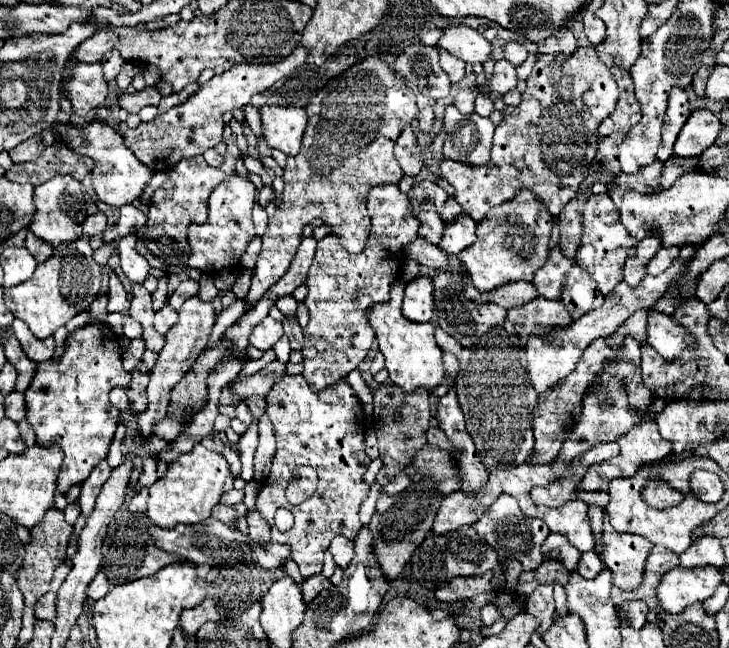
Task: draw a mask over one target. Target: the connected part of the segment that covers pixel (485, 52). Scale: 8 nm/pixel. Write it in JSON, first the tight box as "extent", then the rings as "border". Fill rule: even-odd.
{"extent":[438,25,492,63],"border":[[[448,25],[442,29],[438,47],[466,63],[482,63],[490,57],[492,45],[468,25]]]}

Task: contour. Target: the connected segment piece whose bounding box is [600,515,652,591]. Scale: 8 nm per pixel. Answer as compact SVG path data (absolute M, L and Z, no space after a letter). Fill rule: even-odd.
M604 515L604 543L606 551L600 555L602 563L612 571L614 585L626 591L634 591L644 581L644 567L652 545L644 537L618 533Z

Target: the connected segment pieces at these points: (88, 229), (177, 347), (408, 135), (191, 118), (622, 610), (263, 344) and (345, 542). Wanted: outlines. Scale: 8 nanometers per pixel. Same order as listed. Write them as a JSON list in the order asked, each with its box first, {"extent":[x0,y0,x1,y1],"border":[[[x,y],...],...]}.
[{"extent":[84,211,106,235],"border":[[[102,211],[94,213],[94,215],[88,215],[86,221],[84,221],[84,233],[86,235],[98,235],[98,233],[104,233],[106,229],[106,215]]]},{"extent":[138,297,214,439],"border":[[[190,297],[184,301],[178,321],[172,325],[172,329],[166,333],[166,345],[158,355],[158,361],[150,373],[150,383],[148,383],[148,407],[144,413],[138,415],[138,437],[148,439],[154,433],[156,423],[160,423],[168,415],[168,401],[174,385],[184,377],[184,373],[194,365],[196,357],[206,349],[212,325],[214,325],[214,305],[204,303],[198,297]]]},{"extent":[394,127,424,175],"border":[[[410,127],[400,133],[400,137],[394,145],[394,155],[396,155],[396,161],[400,163],[400,167],[406,175],[416,175],[424,167],[424,163],[422,163],[424,157],[420,153],[416,135]]]},{"extent":[124,43,308,173],"border":[[[300,43],[288,57],[284,57],[280,61],[258,63],[258,65],[244,61],[240,65],[232,65],[222,75],[214,75],[208,83],[204,83],[200,87],[200,91],[194,93],[186,103],[176,105],[170,111],[156,115],[156,119],[148,121],[148,123],[140,123],[138,127],[128,129],[124,133],[124,143],[136,155],[136,159],[140,163],[148,165],[148,169],[152,169],[154,173],[170,171],[184,157],[202,155],[206,149],[216,147],[220,143],[222,127],[224,127],[224,123],[222,123],[224,111],[232,111],[234,107],[248,105],[252,93],[270,89],[280,77],[288,77],[292,73],[292,69],[302,65],[306,59],[308,59],[306,49]]]},{"extent":[616,601,648,629],"border":[[[624,601],[620,607],[616,607],[616,615],[622,621],[628,621],[634,629],[640,629],[646,623],[648,607],[644,601]]]},{"extent":[250,315,284,351],"border":[[[268,315],[268,317],[264,317],[264,321],[260,321],[260,325],[254,327],[254,331],[250,335],[250,345],[260,349],[260,351],[272,349],[274,343],[280,341],[282,333],[284,333],[282,331],[282,323]]]},{"extent":[328,537,354,569],"border":[[[334,537],[330,547],[328,547],[328,551],[334,555],[336,565],[346,569],[350,559],[352,559],[352,555],[354,555],[354,543],[350,539],[346,539],[346,537]]]}]

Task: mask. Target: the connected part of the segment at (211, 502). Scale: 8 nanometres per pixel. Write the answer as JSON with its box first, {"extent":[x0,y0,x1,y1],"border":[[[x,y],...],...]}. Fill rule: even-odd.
{"extent":[148,443,234,527],"border":[[[202,443],[194,445],[190,453],[180,455],[168,465],[168,473],[150,485],[148,517],[160,527],[174,527],[176,523],[200,523],[210,517],[212,507],[220,501],[222,493],[230,491],[234,477],[224,455],[208,451]]]}

